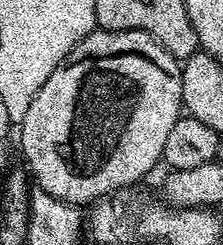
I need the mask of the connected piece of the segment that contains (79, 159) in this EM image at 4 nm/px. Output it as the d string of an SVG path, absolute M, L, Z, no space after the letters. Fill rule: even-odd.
M96 30L90 32L59 63L57 70L53 70L53 74L49 74L49 82L45 82L45 86L41 86L41 90L37 90L37 98L33 98L29 111L25 113L25 118L18 125L17 144L18 147L19 144L23 147L23 156L27 159L28 166L31 167L30 175L33 180L33 175L35 175L34 183L49 194L53 194L53 198L63 200L67 204L91 206L112 194L119 194L122 188L127 188L142 176L149 175L154 170L155 163L158 165L162 161L165 138L169 138L169 130L173 130L173 126L179 121L180 115L184 111L183 95L181 94L182 77L183 70L180 61L176 60L173 54L169 54L169 50L165 50L165 46L161 46L153 37L141 30L121 30L120 32Z

